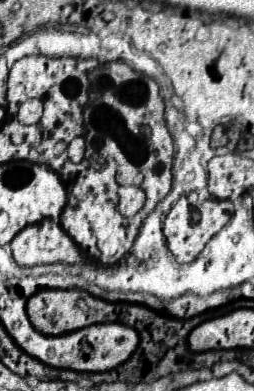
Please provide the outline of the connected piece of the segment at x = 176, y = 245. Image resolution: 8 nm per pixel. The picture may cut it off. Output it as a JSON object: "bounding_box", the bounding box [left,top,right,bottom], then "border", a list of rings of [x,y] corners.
{"bounding_box":[163,195,233,263],"border":[[[183,195],[169,211],[163,223],[163,233],[167,239],[167,247],[175,255],[179,263],[191,263],[197,259],[197,255],[203,251],[207,241],[231,219],[233,203],[231,201],[219,201],[219,199],[207,199],[201,205],[193,205],[187,195]]]}

